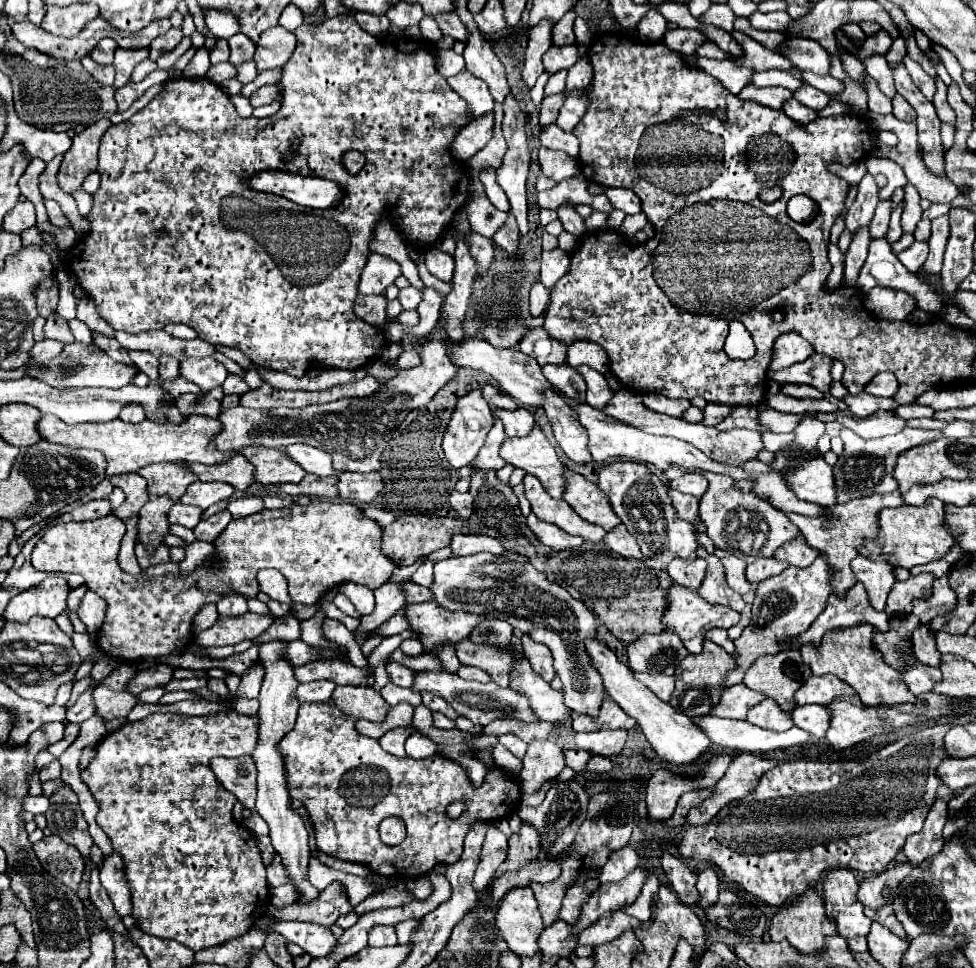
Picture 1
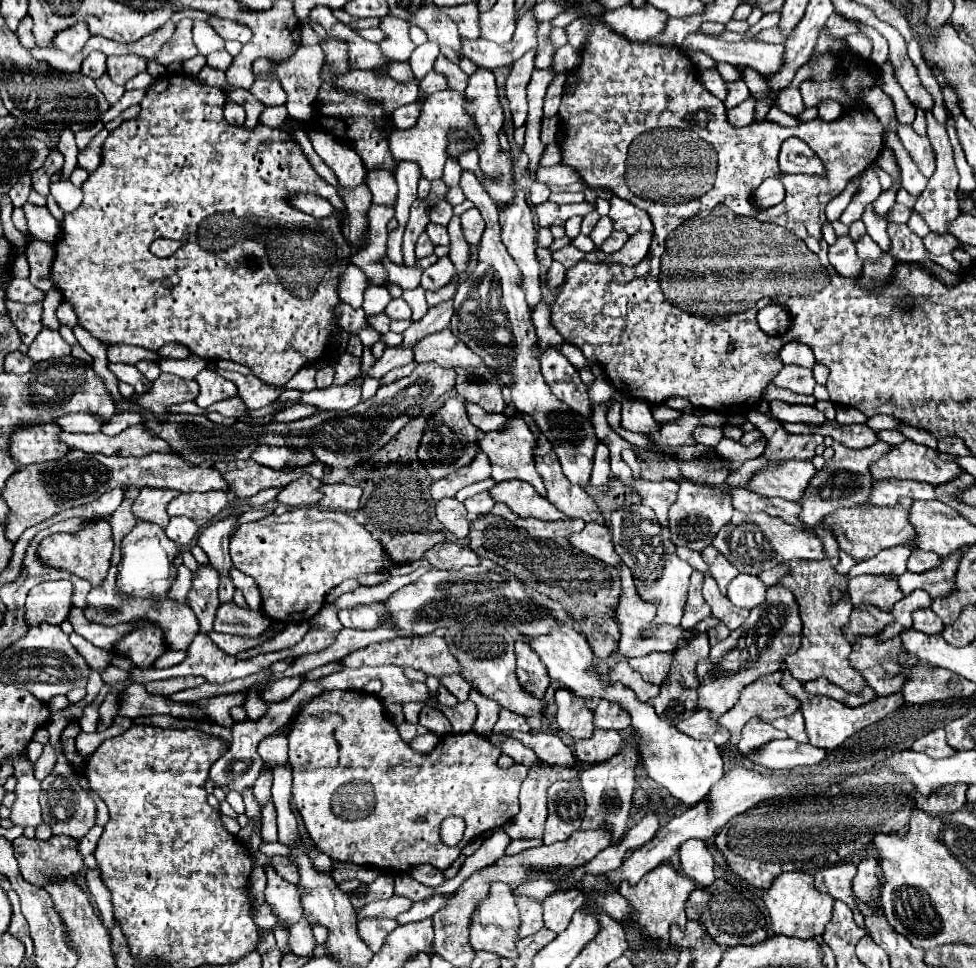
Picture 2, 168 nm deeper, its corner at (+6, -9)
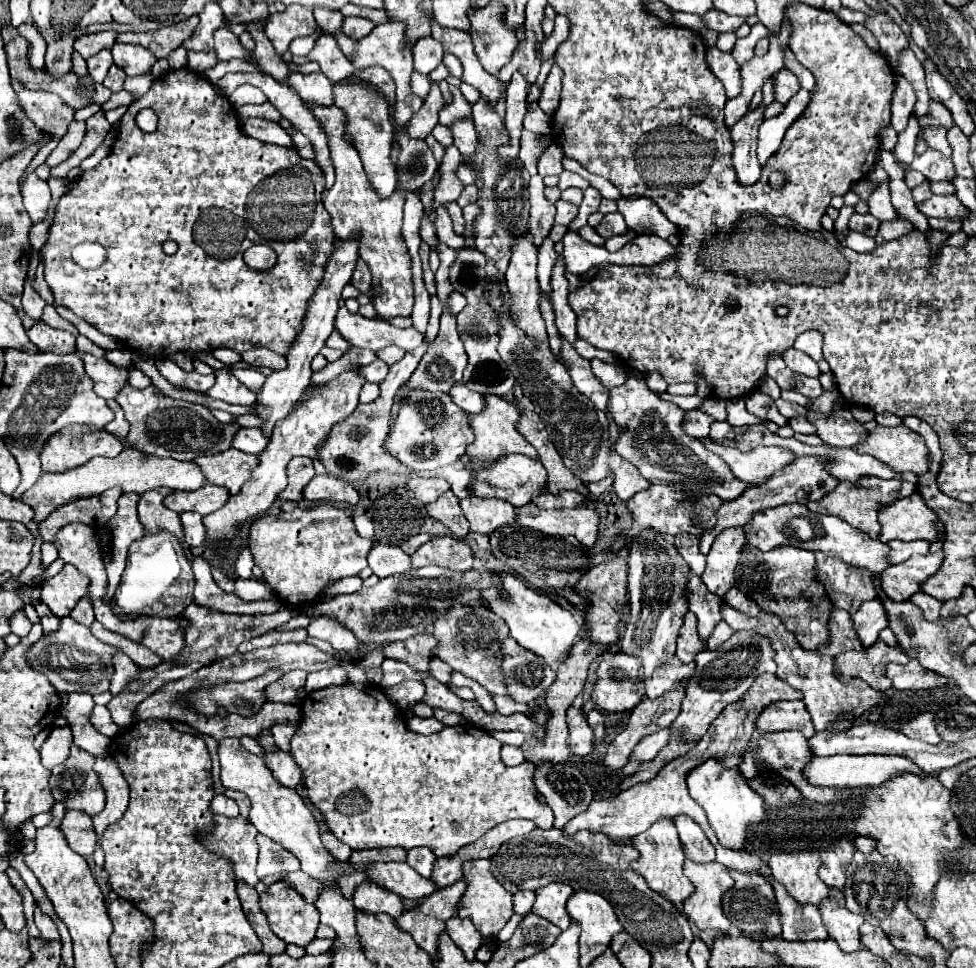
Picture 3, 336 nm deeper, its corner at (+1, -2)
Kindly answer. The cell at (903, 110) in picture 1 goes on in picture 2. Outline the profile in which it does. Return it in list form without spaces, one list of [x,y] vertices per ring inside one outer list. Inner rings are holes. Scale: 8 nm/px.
[[[899,125],[897,135],[901,139],[901,143],[905,145],[905,149],[909,151],[911,159],[915,161],[915,165],[919,167],[919,171],[925,177],[931,177],[935,167],[933,167],[933,149],[927,137],[919,137],[911,125]]]

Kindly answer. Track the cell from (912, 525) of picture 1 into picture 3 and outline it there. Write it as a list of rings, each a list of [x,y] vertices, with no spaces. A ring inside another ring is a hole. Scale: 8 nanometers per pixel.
[[[866,478],[860,480],[858,484],[850,486],[846,482],[840,482],[834,492],[830,492],[830,496],[824,496],[820,502],[810,504],[810,510],[822,512],[822,514],[830,514],[830,516],[838,516],[844,522],[848,522],[850,526],[866,532],[870,538],[878,538],[880,536],[880,522],[878,522],[878,512],[880,508],[894,504],[900,498],[906,498],[910,494],[914,494],[918,488],[910,482],[904,480],[882,480],[882,478]]]

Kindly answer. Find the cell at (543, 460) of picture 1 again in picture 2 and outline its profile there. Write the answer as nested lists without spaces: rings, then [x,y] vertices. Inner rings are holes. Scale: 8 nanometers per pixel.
[[[509,417],[509,423],[505,423],[505,427],[501,431],[495,431],[495,433],[485,433],[477,447],[489,457],[491,461],[491,479],[495,481],[505,481],[505,479],[521,479],[521,481],[527,481],[531,483],[539,495],[547,495],[545,493],[545,485],[543,485],[543,479],[541,475],[537,475],[535,471],[535,463],[533,463],[533,445],[535,445],[535,437],[533,433],[529,431],[527,423],[523,419],[517,419],[517,417]]]

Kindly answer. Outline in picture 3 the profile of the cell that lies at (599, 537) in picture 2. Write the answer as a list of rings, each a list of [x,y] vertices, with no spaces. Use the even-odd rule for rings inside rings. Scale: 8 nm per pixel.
[[[532,502],[518,510],[516,522],[548,536],[576,536],[576,540],[592,548],[598,540],[600,516],[594,506],[578,510],[538,510]]]

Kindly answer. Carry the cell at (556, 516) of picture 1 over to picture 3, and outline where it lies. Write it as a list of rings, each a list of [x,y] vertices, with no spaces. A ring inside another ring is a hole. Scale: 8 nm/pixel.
[[[522,454],[504,456],[498,464],[494,464],[494,468],[484,470],[484,472],[474,472],[474,486],[472,486],[474,496],[500,498],[500,500],[510,502],[516,508],[526,506],[534,496],[546,494],[546,492],[548,492],[546,470],[542,468],[540,462],[534,462],[534,460],[530,460],[528,456],[522,456]]]

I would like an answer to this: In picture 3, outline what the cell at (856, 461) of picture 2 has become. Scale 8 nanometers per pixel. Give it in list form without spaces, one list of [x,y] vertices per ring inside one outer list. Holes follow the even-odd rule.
[[[802,456],[802,458],[794,460],[794,464],[788,464],[786,468],[782,468],[782,472],[776,472],[766,484],[748,488],[738,500],[724,502],[724,506],[718,510],[718,524],[716,524],[716,528],[714,528],[712,532],[702,534],[702,538],[700,538],[700,550],[702,550],[702,554],[708,554],[712,542],[714,542],[714,536],[716,536],[720,530],[746,524],[746,520],[750,518],[752,512],[762,510],[762,508],[782,506],[782,504],[794,504],[794,502],[808,506],[808,502],[818,502],[818,500],[822,500],[826,494],[830,494],[830,492],[838,486],[838,482],[840,482],[840,480],[828,470],[826,458],[822,458],[822,456]]]

